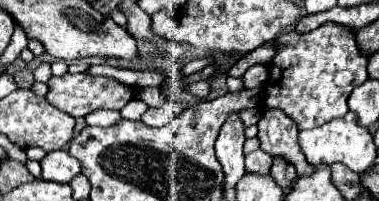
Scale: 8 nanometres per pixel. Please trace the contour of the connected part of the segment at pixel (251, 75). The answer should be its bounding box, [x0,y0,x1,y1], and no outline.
[242,65,268,89]

